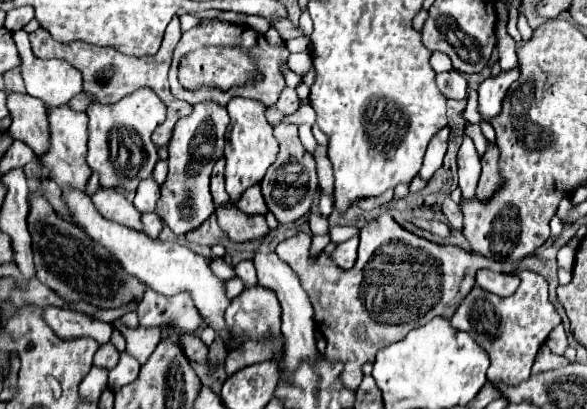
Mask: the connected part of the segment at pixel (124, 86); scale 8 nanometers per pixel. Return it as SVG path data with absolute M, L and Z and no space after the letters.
M178 16L170 21L164 41L160 45L160 51L152 57L128 57L118 53L112 47L96 47L96 45L88 45L82 41L74 41L74 43L58 43L52 39L52 35L44 29L38 29L34 33L30 33L30 43L32 43L32 51L38 59L64 59L68 61L72 67L78 67L78 71L82 73L82 91L78 95L74 95L74 99L70 103L66 103L72 111L82 111L86 113L86 107L90 107L90 99L94 99L96 103L116 103L118 99L130 95L132 91L140 89L140 87L150 87L154 89L156 95L160 95L162 103L166 103L168 109L168 117L162 125L156 127L156 131L152 133L152 141L156 147L166 147L166 143L170 141L170 131L174 131L174 123L180 117L190 115L192 105L188 105L186 101L178 101L168 87L168 69L170 69L174 49L182 37L182 29L180 29L180 20Z

